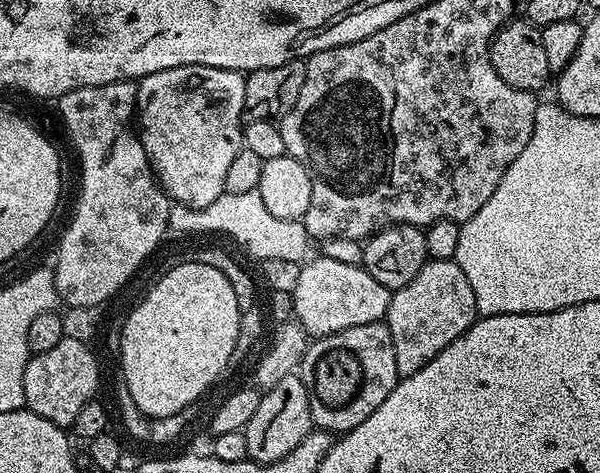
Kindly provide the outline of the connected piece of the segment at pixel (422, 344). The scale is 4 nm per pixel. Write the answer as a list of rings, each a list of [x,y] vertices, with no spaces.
[[[453,259],[428,260],[405,287],[394,290],[387,308],[385,323],[393,335],[393,355],[397,359],[400,378],[412,377],[425,363],[429,363],[453,339],[457,339],[477,320],[473,287],[465,279],[465,271]]]

